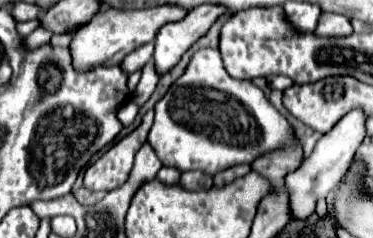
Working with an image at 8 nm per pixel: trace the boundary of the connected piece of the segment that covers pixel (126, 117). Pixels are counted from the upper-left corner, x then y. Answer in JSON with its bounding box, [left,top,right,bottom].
[118,100,140,126]

